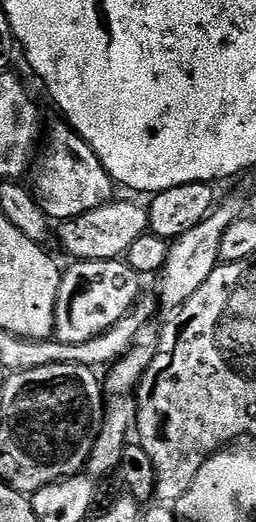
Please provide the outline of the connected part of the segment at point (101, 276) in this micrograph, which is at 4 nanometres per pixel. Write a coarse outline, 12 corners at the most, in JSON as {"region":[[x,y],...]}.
{"region":[[129,261],[69,263],[53,337],[84,344],[135,309]]}

